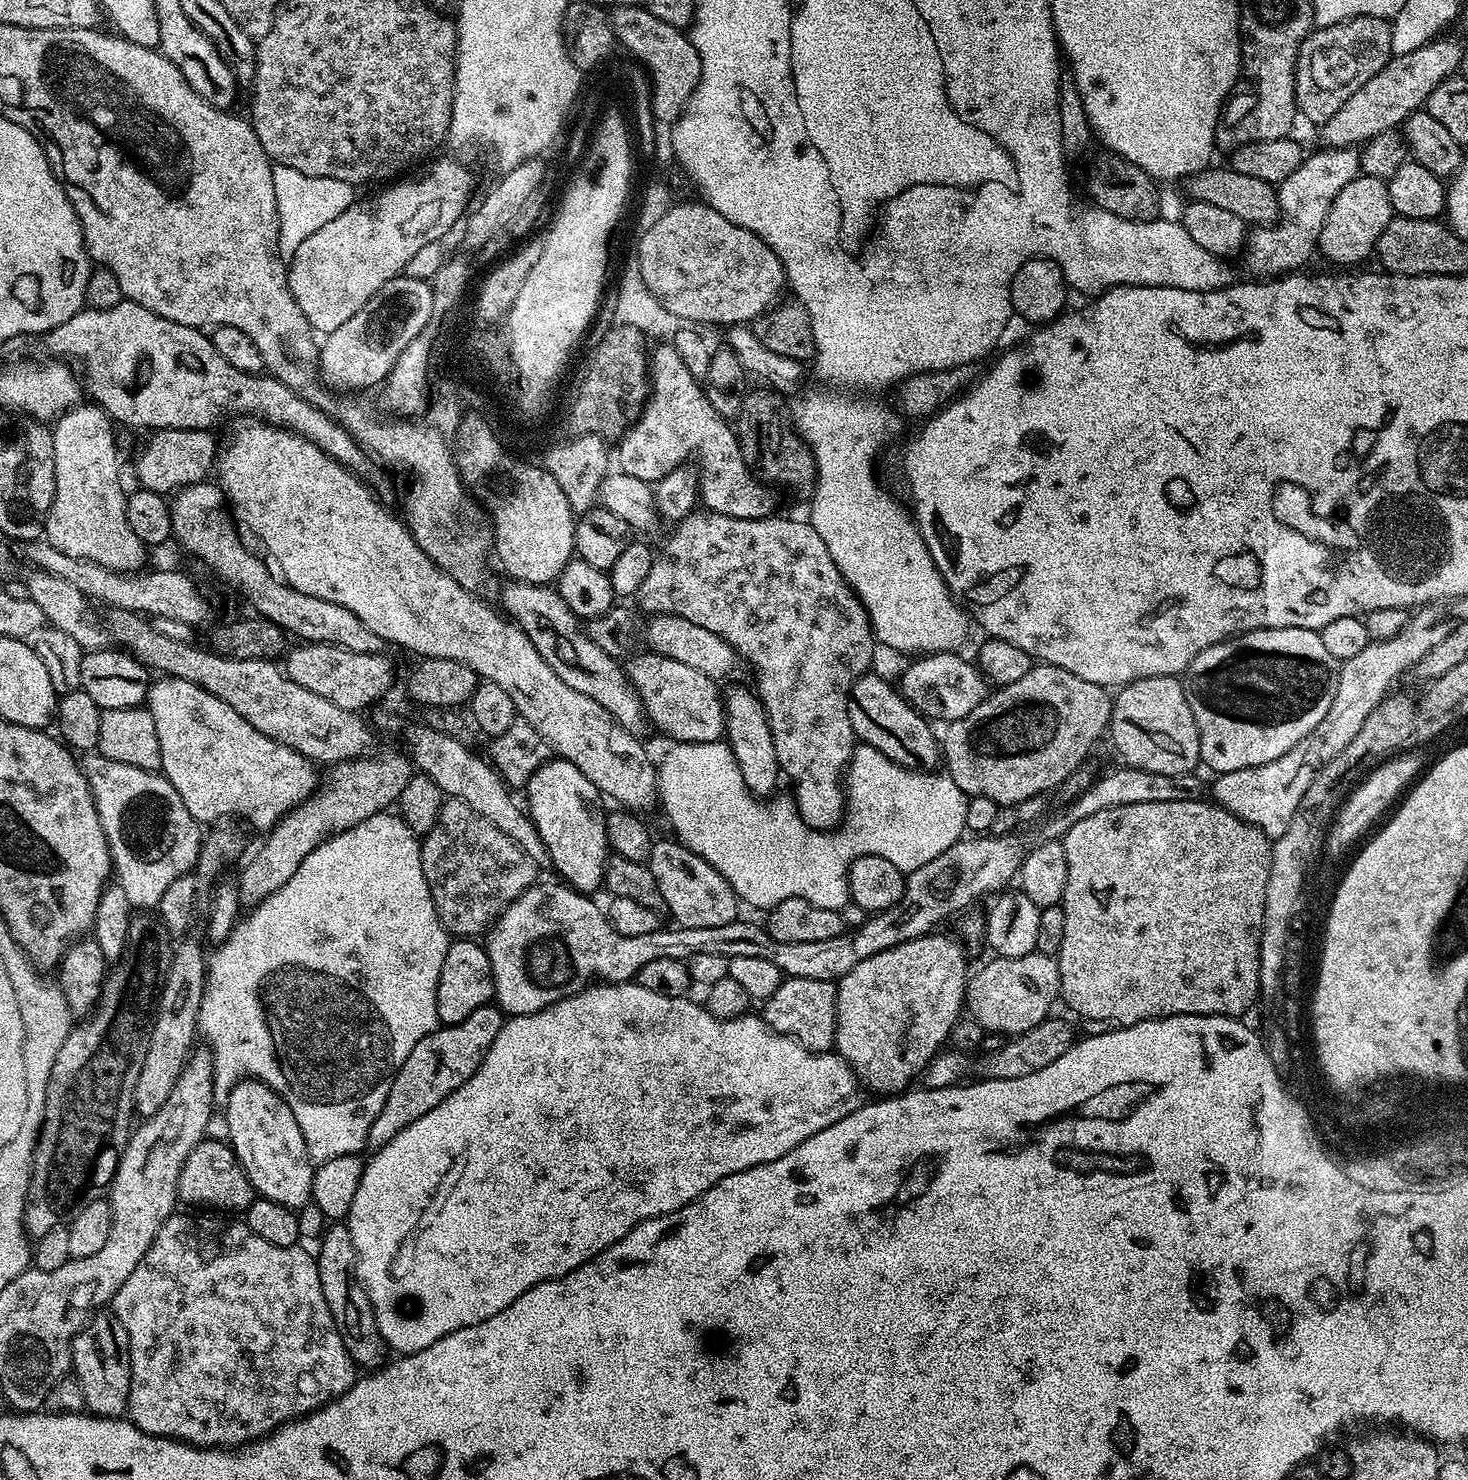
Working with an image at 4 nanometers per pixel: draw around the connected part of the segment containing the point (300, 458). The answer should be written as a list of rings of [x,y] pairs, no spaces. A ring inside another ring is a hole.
[[[252,418],[241,419],[237,424],[240,425],[233,430],[232,437],[228,440],[228,445],[225,448],[223,445],[219,449],[214,476],[221,490],[224,491],[227,503],[230,505],[235,519],[241,525],[244,523],[260,539],[261,546],[272,555],[273,561],[271,560],[271,563],[273,565],[276,563],[280,567],[278,572],[284,583],[302,594],[310,594],[310,598],[322,598],[326,602],[334,602],[338,606],[346,606],[346,610],[352,611],[353,614],[358,614],[358,618],[362,618],[362,622],[366,626],[370,626],[370,630],[374,630],[374,634],[378,634],[378,638],[388,641],[389,645],[396,647],[397,644],[398,647],[405,648],[408,652],[417,652],[417,657],[420,658],[430,656],[434,658],[450,658],[454,662],[462,662],[466,666],[470,666],[481,681],[497,683],[498,686],[502,686],[502,689],[506,690],[510,694],[510,698],[513,699],[519,719],[530,722],[530,726],[534,726],[534,730],[538,730],[538,734],[542,734],[542,738],[546,738],[546,742],[552,747],[553,753],[559,759],[568,760],[574,766],[578,766],[578,770],[582,770],[582,774],[586,774],[586,778],[590,778],[590,782],[594,782],[596,789],[607,797],[609,801],[611,801],[610,799],[617,800],[620,803],[617,805],[623,806],[628,810],[641,810],[640,808],[652,807],[655,809],[657,807],[658,768],[654,760],[652,764],[647,750],[640,745],[641,741],[629,734],[609,712],[602,710],[602,706],[598,706],[598,702],[594,702],[594,698],[586,698],[586,694],[578,694],[578,690],[570,690],[570,686],[566,686],[566,682],[562,682],[562,678],[558,678],[558,674],[554,674],[554,670],[550,670],[550,666],[542,658],[542,654],[538,654],[534,642],[530,642],[528,635],[517,624],[511,619],[505,618],[499,611],[496,613],[490,605],[484,604],[488,602],[485,602],[481,597],[473,596],[472,593],[467,592],[462,586],[458,586],[458,582],[454,582],[454,578],[450,578],[450,574],[442,571],[416,545],[414,538],[408,532],[408,525],[404,523],[403,519],[397,513],[395,516],[394,513],[387,512],[380,505],[383,503],[377,499],[371,487],[365,481],[361,480],[355,472],[351,472],[348,468],[343,468],[334,458],[326,455],[321,448],[314,446],[314,442],[310,442],[306,437],[298,435],[297,432],[291,432],[285,428],[276,428],[273,424],[257,422]]]

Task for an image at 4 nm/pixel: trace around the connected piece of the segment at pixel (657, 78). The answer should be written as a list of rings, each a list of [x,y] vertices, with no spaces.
[[[622,4],[614,10],[611,9],[609,16],[612,33],[619,45],[624,45],[624,50],[640,61],[648,72],[655,119],[662,124],[675,123],[701,80],[701,59],[691,39],[681,29],[650,14],[642,4]]]

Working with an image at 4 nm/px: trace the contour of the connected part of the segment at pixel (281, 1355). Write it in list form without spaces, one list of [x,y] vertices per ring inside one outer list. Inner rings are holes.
[[[173,1214],[165,1220],[163,1226],[158,1230],[154,1242],[146,1250],[142,1262],[138,1262],[134,1274],[130,1274],[130,1278],[126,1278],[126,1282],[122,1282],[122,1286],[112,1296],[110,1311],[113,1316],[118,1318],[118,1322],[122,1322],[122,1326],[125,1328],[126,1334],[128,1335],[128,1341],[130,1342],[130,1398],[128,1399],[127,1419],[131,1420],[133,1424],[137,1424],[143,1432],[151,1436],[165,1436],[167,1440],[182,1440],[186,1444],[196,1445],[197,1448],[222,1448],[232,1450],[237,1446],[259,1441],[261,1438],[267,1436],[269,1432],[275,1432],[276,1429],[281,1428],[282,1425],[290,1424],[292,1421],[298,1420],[300,1417],[306,1416],[310,1412],[315,1412],[316,1409],[321,1408],[323,1404],[329,1404],[331,1400],[336,1400],[342,1394],[346,1394],[346,1390],[350,1390],[350,1386],[355,1384],[358,1379],[358,1366],[350,1358],[350,1354],[342,1342],[342,1334],[338,1334],[338,1326],[330,1314],[330,1306],[326,1306],[326,1298],[322,1295],[322,1282],[318,1282],[318,1266],[316,1265],[315,1255],[313,1255],[311,1251],[307,1252],[304,1246],[294,1248],[273,1246],[270,1242],[266,1242],[266,1238],[258,1238],[258,1234],[254,1234],[254,1230],[250,1230],[250,1226],[243,1219],[227,1220],[229,1217],[224,1214],[216,1214],[220,1216],[180,1215],[181,1214]]]

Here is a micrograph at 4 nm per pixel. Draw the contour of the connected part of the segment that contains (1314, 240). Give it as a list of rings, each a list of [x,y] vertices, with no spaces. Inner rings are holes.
[[[1355,147],[1351,148],[1329,148],[1324,152],[1316,152],[1309,155],[1302,162],[1302,166],[1290,174],[1278,186],[1280,198],[1280,219],[1271,226],[1260,226],[1247,237],[1246,255],[1248,254],[1248,268],[1256,278],[1279,278],[1285,274],[1292,274],[1297,271],[1299,264],[1304,264],[1318,252],[1322,226],[1326,222],[1326,216],[1334,198],[1344,189],[1351,180],[1361,175],[1360,152]]]

